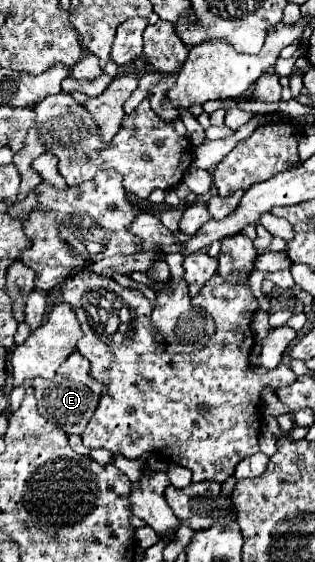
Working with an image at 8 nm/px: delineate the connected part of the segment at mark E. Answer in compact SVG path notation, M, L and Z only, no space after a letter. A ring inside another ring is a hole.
M72 351L70 357L56 371L54 379L32 379L32 389L38 399L38 411L46 419L54 421L68 435L70 433L80 435L86 429L88 421L92 419L102 397L102 389L106 389L106 385L96 381L90 375L90 363L78 351Z

